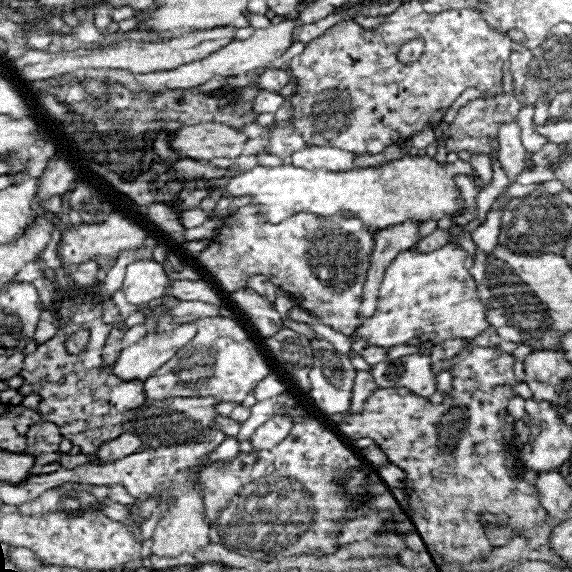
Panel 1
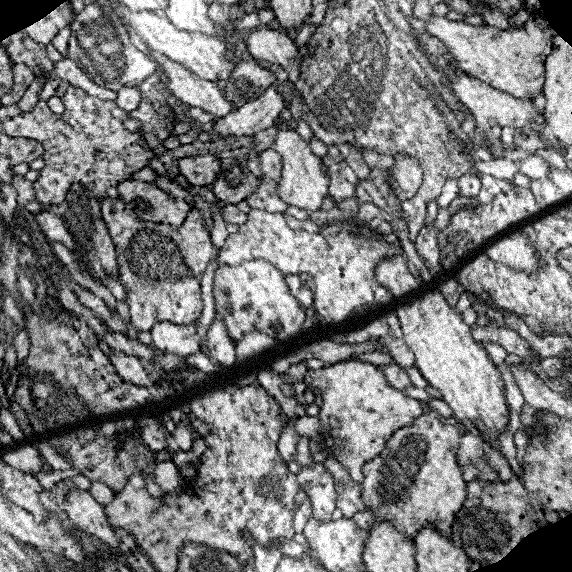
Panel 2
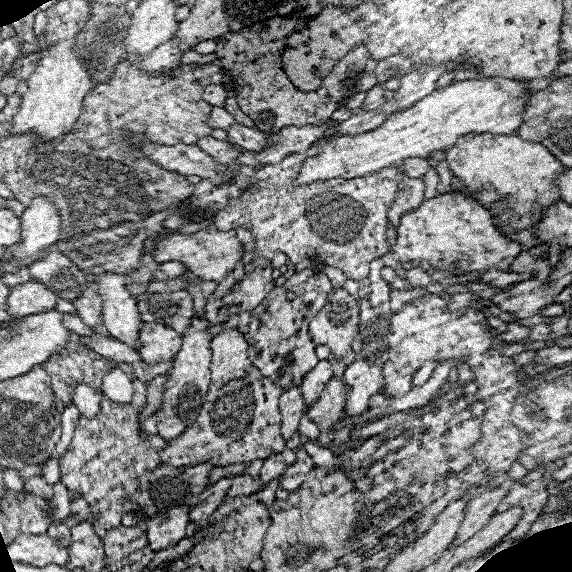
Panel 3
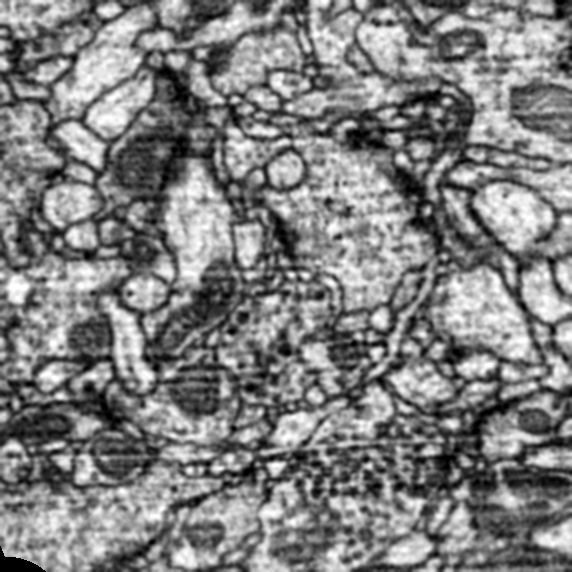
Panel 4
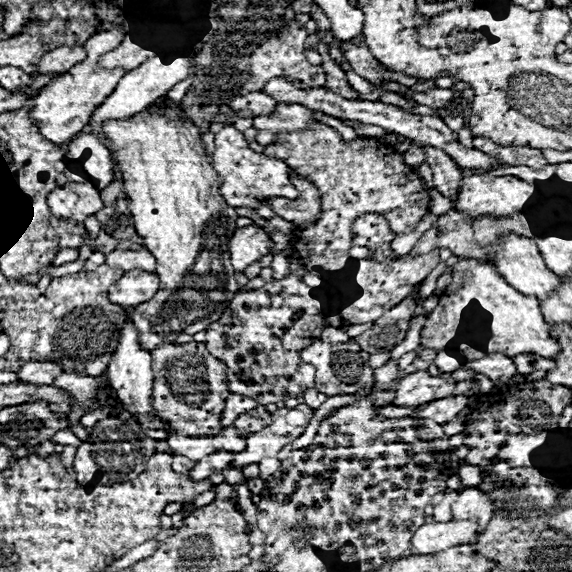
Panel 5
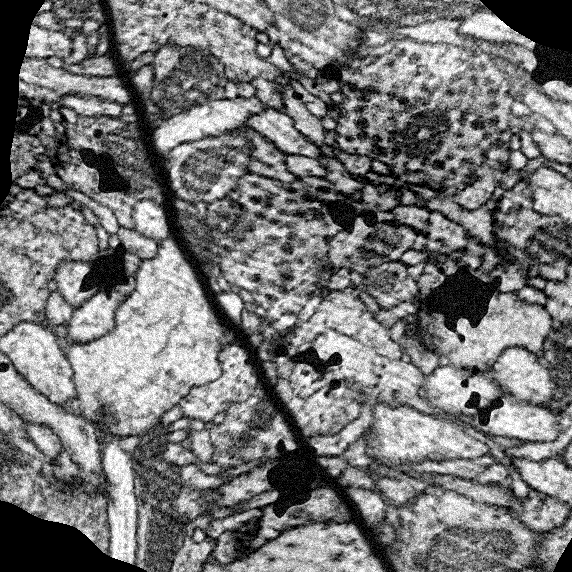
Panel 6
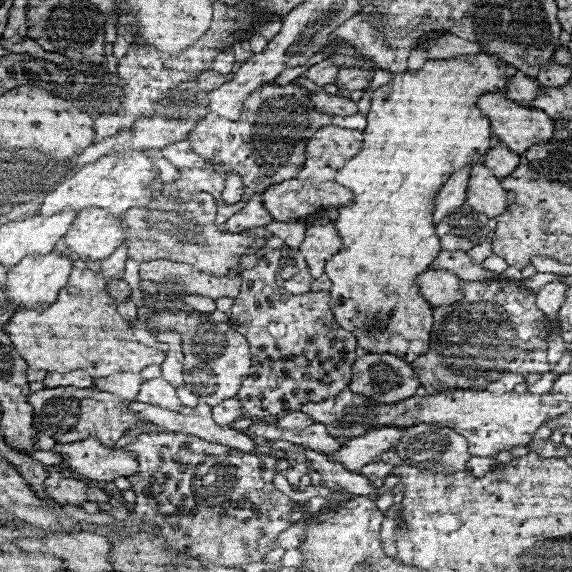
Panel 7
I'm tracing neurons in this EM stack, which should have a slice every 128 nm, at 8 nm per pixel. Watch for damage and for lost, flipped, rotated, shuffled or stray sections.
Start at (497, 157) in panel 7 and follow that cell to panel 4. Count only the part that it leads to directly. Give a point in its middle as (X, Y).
(76, 173)

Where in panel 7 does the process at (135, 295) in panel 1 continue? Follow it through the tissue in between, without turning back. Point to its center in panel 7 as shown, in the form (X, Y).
(439, 289)

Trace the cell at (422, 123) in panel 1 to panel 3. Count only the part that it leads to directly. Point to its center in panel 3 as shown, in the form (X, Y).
(270, 99)

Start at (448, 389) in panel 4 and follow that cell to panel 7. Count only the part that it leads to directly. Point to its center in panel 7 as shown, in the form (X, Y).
(156, 392)

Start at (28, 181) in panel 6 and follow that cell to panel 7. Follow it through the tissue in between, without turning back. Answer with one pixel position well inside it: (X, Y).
(549, 299)

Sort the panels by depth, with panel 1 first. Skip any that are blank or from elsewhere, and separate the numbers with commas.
1, 2, 3, 4, 5, 6, 7

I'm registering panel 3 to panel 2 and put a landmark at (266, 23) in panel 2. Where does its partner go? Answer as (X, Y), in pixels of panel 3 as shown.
(0, 254)

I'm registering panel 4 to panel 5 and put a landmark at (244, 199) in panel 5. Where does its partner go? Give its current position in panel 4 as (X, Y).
(254, 193)

